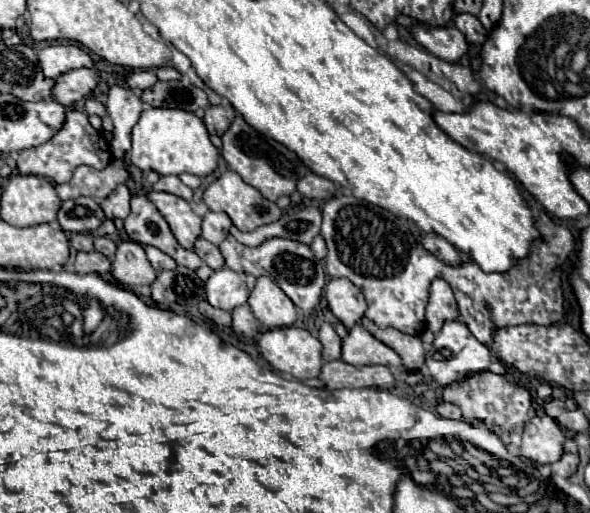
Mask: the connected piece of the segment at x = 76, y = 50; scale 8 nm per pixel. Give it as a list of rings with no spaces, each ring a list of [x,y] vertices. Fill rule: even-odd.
[[[53,44],[47,46],[39,52],[39,62],[43,68],[43,74],[49,78],[59,78],[61,74],[75,70],[75,68],[91,68],[93,62],[89,58],[89,54],[85,50],[81,50],[79,46],[71,46],[71,44]]]

